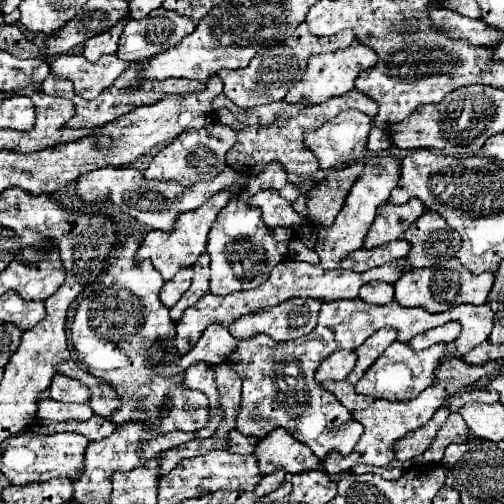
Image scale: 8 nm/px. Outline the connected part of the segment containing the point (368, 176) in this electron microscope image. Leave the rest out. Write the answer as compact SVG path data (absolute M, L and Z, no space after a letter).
M371 157L365 163L365 169L363 169L361 177L355 181L353 189L349 191L349 197L347 197L341 213L337 215L337 221L333 225L325 227L325 229L319 229L315 251L317 251L319 259L321 259L323 269L341 267L341 261L349 253L363 247L363 239L365 239L365 235L369 231L369 225L373 223L379 205L387 203L389 193L397 185L397 177L399 177L399 159L395 159L395 157Z

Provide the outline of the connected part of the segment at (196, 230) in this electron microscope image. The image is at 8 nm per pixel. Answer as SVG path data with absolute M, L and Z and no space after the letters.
M233 185L229 189L223 189L221 193L213 195L209 201L205 201L199 209L195 211L189 211L189 213L181 213L177 223L175 223L175 229L173 233L165 233L165 231L149 231L145 237L143 237L143 243L141 247L137 249L135 253L135 261L151 261L153 267L163 275L165 281L173 279L175 273L179 273L181 269L185 267L191 267L199 257L201 253L205 253L205 247L207 247L207 235L209 235L209 229L217 217L217 213L227 205L229 201L229 195L233 191L237 191L239 185Z

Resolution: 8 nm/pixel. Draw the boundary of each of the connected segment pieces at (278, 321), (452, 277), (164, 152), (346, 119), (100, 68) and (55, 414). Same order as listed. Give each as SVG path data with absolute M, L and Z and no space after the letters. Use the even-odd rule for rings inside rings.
M289 299L273 309L261 309L249 317L239 317L229 325L235 339L245 339L255 333L265 333L275 341L289 341L311 333L317 325L321 301L317 299Z
M451 259L451 263L447 265L413 269L411 273L405 273L393 287L395 287L395 301L401 303L403 307L421 307L427 309L429 313L443 313L461 303L483 305L487 301L489 289L493 287L493 281L495 281L493 273L473 275L457 259Z
M213 121L205 129L193 129L177 135L165 149L161 149L149 167L145 169L147 179L175 179L181 185L193 185L195 181L209 181L225 169L225 153L237 141L233 129Z
M343 111L321 129L307 133L305 145L319 159L319 167L329 169L337 163L343 165L365 157L369 129L369 115L361 111Z
M63 53L51 61L51 73L55 77L71 79L75 93L83 99L95 99L103 89L113 85L113 81L129 69L131 63L125 63L117 53L103 55L99 61L91 63L83 55Z
M39 399L37 417L47 421L69 421L69 419L85 421L93 417L93 409L87 403L79 405L79 403L57 403L53 399Z

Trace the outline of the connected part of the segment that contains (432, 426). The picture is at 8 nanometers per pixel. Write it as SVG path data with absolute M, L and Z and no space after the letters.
M441 407L425 427L417 429L415 433L407 433L407 435L395 445L395 457L397 457L399 461L407 461L407 459L413 459L413 457L425 453L425 451L429 449L429 445L433 443L433 439L435 439L435 435L437 435L437 429L439 429L441 425L445 425L449 413L451 413L451 411L449 411L447 407Z

